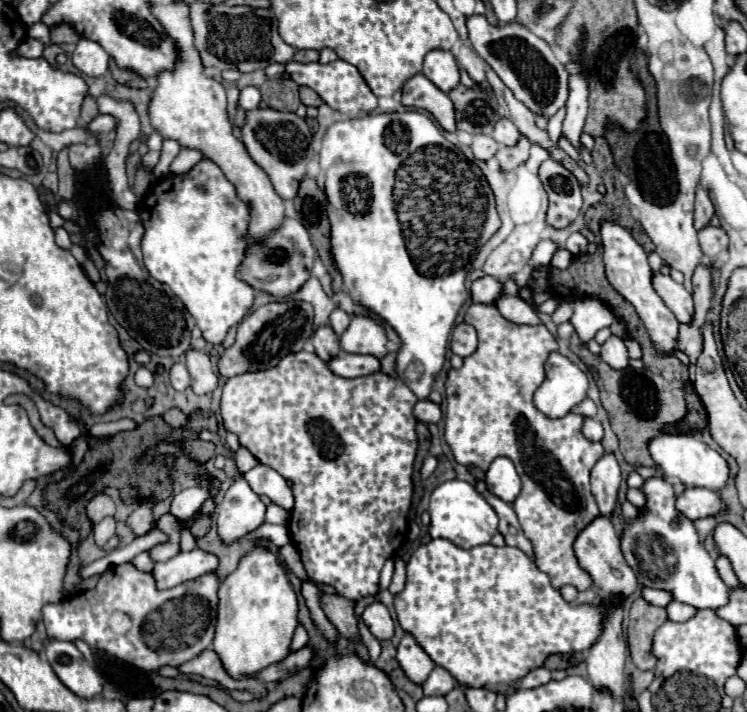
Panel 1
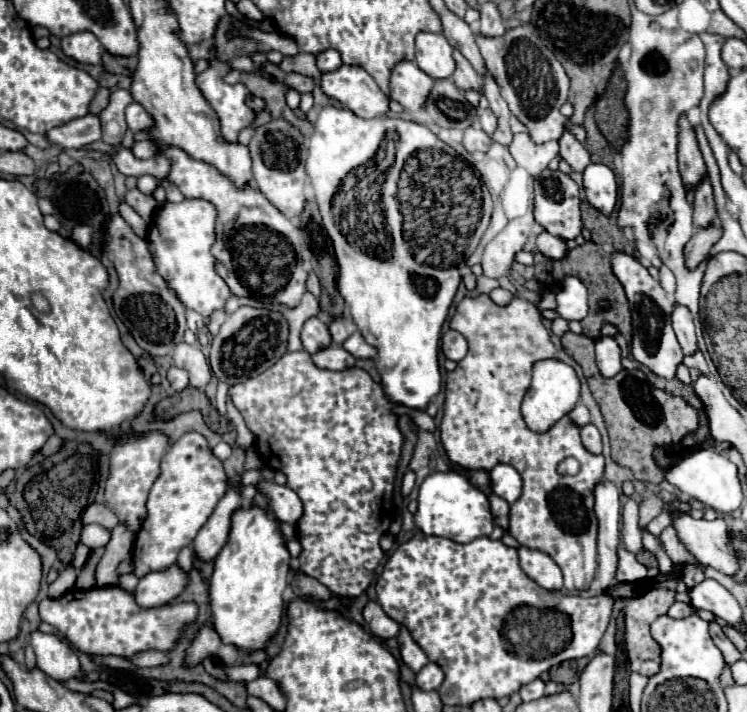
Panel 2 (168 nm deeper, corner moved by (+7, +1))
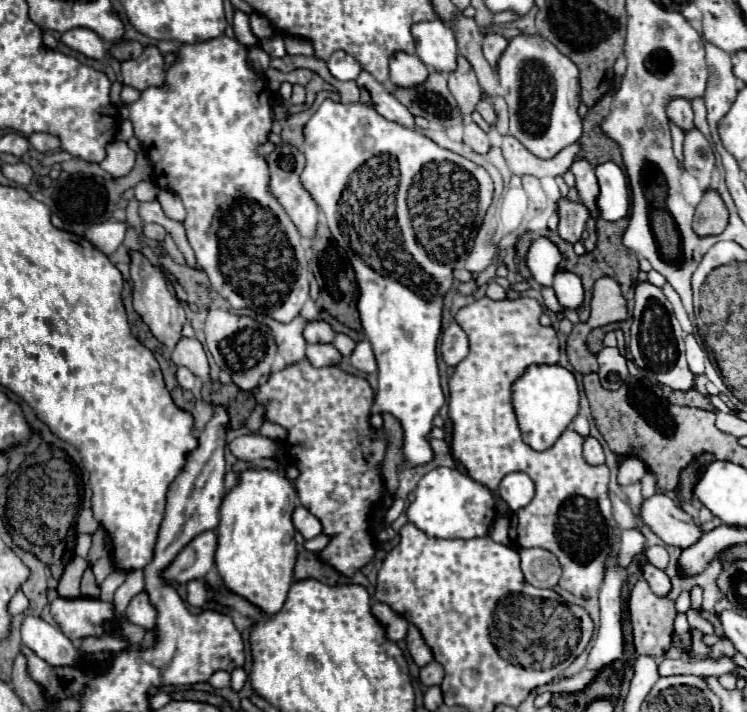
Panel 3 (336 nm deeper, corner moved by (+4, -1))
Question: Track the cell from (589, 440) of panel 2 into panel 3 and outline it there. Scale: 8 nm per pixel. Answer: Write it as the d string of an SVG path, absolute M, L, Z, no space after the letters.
M586 438L586 442L584 442L584 460L586 460L590 466L604 464L604 452L602 452L602 446L600 446L598 440Z

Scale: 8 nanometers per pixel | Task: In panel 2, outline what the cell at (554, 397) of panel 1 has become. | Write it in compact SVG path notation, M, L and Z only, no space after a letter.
M541 360L535 362L533 366L533 382L523 398L523 406L521 406L521 414L527 422L527 426L535 432L545 432L549 430L561 416L569 414L577 400L579 400L579 378L575 374L575 370L571 366L567 366L561 360Z

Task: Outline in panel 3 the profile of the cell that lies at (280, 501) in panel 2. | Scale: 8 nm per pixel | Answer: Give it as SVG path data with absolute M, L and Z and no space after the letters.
M298 506L296 512L292 514L292 520L294 520L294 526L296 530L306 538L306 540L312 540L316 538L318 534L322 534L322 524L316 516L312 516L304 506Z

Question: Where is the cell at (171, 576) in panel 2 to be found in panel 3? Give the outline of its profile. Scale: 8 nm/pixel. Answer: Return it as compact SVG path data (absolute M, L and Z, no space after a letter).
M140 592L130 600L124 616L126 616L128 622L150 630L150 628L154 628L154 622L156 622L156 608L152 608L148 594Z

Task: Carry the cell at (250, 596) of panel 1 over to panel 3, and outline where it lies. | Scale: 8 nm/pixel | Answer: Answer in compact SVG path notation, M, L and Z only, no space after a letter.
M246 468L238 474L238 484L230 488L220 504L220 524L216 530L218 544L215 564L226 588L252 600L258 608L278 612L292 586L296 562L296 542L292 512L298 492L284 470Z

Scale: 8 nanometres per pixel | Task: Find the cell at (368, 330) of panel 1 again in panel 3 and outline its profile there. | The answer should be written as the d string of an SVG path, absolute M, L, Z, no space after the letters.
M362 340L356 344L356 350L350 356L350 362L356 370L366 372L366 374L374 374L376 372L376 360L374 360L374 352L368 340Z

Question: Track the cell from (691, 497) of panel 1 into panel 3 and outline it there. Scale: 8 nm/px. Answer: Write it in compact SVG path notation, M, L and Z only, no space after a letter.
M624 530L622 532L622 544L618 550L618 566L628 568L632 558L644 550L644 536L638 530Z

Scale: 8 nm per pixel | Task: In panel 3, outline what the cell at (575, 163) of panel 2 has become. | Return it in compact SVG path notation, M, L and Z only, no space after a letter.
M576 160L572 164L572 174L576 176L576 190L578 190L580 202L588 208L592 218L600 218L600 208L596 204L600 188L598 188L594 168L586 160Z

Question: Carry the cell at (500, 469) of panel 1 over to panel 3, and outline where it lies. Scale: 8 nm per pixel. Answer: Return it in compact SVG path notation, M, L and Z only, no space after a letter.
M512 472L500 482L498 494L516 512L534 498L534 482L524 472Z

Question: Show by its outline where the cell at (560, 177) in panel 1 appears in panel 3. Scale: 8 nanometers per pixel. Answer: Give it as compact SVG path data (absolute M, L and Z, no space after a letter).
M562 200L558 212L560 212L560 224L558 224L560 238L570 244L576 244L582 238L582 232L586 228L588 210L580 202Z

